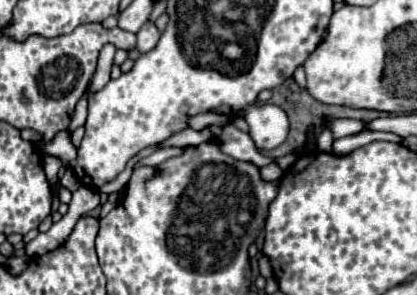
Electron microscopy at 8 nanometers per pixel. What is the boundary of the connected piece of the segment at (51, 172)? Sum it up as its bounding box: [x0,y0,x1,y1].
[44,155,62,197]

